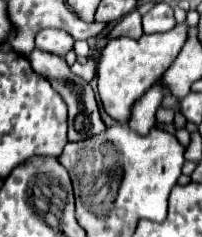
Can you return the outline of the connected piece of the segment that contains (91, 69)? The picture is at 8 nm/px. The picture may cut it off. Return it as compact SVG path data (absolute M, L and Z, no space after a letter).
M88 58L88 62L86 62L86 64L76 62L76 64L72 66L72 70L74 70L74 74L78 74L80 78L86 78L88 82L96 76L96 64L94 64L94 60L92 60L92 58Z

